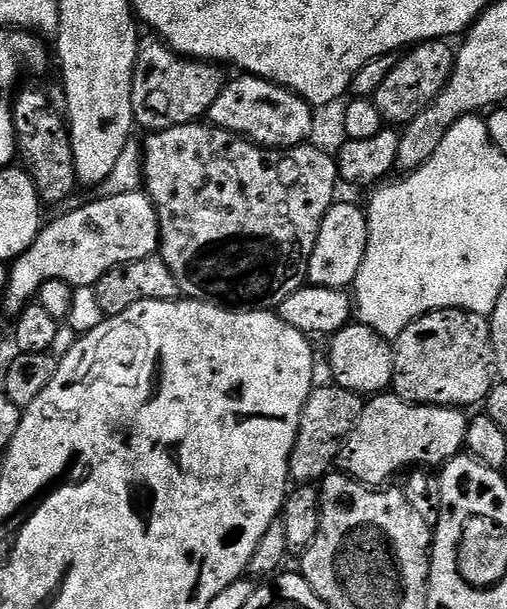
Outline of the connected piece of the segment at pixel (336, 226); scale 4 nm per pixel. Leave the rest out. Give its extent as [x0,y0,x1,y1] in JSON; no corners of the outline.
[307,201,366,288]

